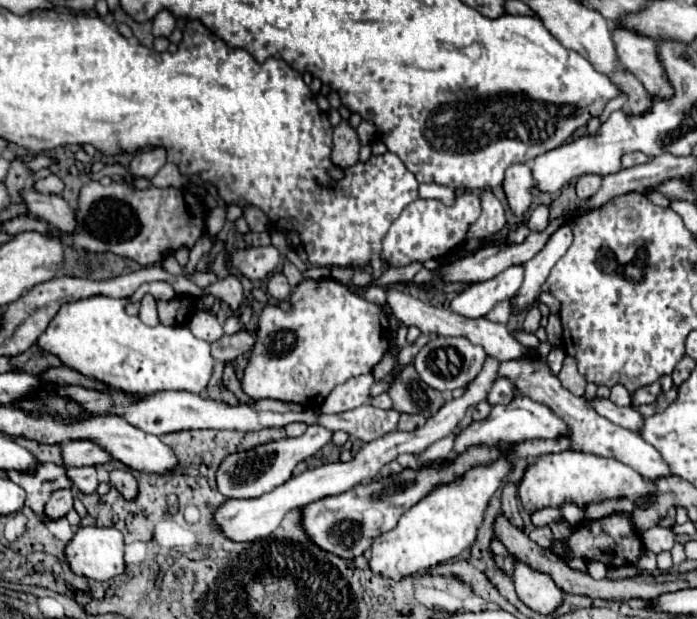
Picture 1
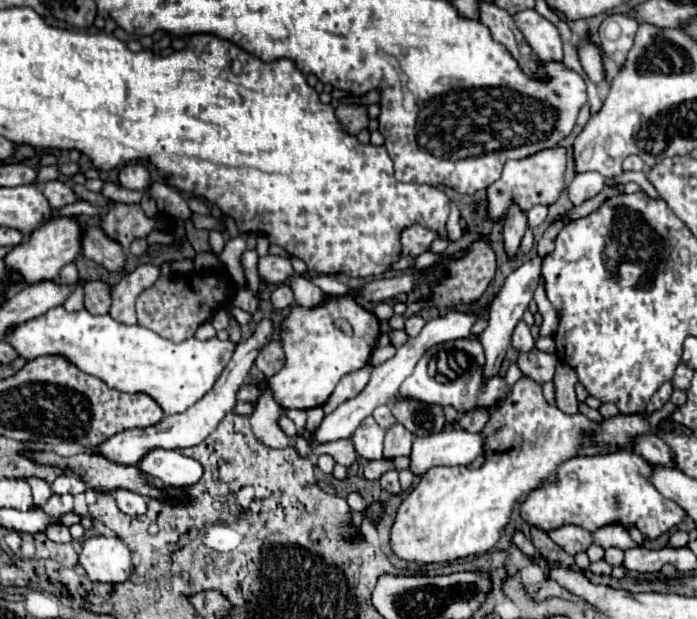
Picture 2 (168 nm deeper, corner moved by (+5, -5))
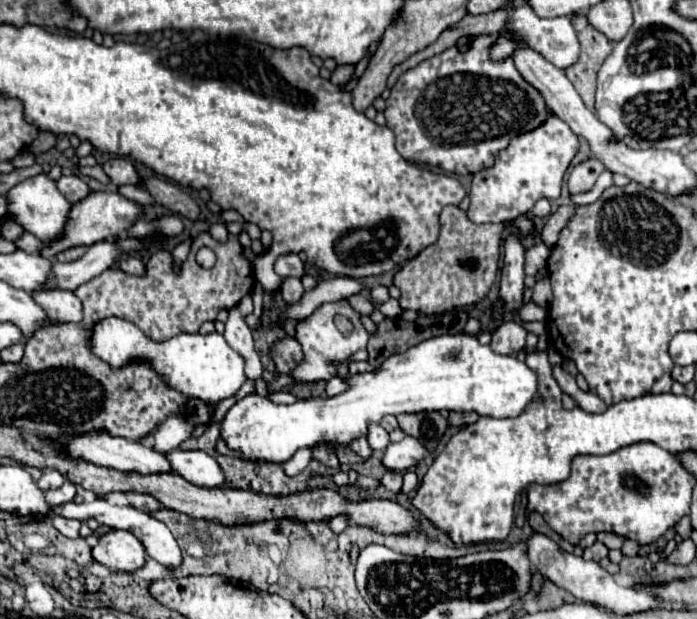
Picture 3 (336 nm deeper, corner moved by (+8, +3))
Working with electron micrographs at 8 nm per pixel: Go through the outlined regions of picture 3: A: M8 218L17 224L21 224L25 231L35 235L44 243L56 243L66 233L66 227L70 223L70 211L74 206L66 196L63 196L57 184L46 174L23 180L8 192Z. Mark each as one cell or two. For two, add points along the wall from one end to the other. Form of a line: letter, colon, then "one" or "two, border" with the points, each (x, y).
A: one

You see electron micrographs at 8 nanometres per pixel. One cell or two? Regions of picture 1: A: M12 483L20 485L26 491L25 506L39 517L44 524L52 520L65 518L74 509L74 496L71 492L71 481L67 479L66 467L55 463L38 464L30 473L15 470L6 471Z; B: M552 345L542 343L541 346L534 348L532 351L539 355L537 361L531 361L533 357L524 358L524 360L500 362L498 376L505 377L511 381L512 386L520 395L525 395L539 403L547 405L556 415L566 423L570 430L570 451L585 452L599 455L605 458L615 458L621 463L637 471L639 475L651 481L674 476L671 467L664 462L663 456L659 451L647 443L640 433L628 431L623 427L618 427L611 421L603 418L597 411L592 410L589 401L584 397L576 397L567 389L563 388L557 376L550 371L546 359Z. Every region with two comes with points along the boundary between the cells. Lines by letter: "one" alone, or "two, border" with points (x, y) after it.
A: two, border (69, 488), (58, 488), (46, 500), (44, 513), (51, 520)
B: one

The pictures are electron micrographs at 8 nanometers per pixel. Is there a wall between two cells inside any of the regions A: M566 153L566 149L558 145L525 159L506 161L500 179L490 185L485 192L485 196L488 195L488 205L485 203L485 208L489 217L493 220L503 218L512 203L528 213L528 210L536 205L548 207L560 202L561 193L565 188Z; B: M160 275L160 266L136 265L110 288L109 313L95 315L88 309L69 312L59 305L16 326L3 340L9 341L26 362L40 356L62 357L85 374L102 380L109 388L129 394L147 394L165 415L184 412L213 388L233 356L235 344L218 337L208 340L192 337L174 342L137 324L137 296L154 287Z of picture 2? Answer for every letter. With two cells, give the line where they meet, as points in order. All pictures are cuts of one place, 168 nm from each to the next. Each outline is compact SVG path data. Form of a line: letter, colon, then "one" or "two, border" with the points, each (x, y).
A: one
B: two, border (110, 312), (122, 323), (136, 324)

